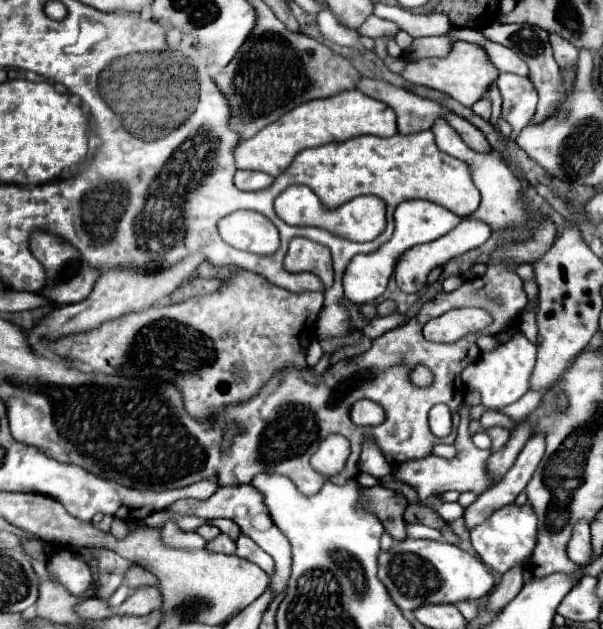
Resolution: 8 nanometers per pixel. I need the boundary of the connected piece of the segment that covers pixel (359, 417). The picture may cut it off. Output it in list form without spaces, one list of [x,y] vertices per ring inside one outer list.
[[[358,400],[352,406],[350,414],[352,414],[352,420],[360,426],[376,426],[384,418],[384,410],[376,402],[370,402],[370,400]]]

